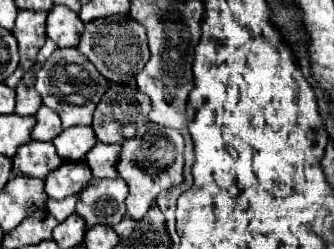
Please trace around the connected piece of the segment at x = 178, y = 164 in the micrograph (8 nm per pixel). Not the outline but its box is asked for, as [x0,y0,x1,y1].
[117,130,185,220]

